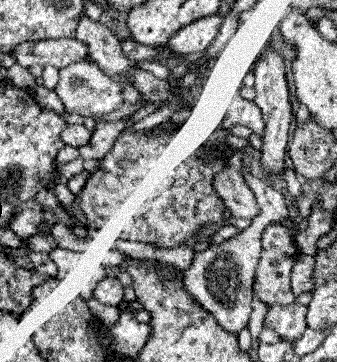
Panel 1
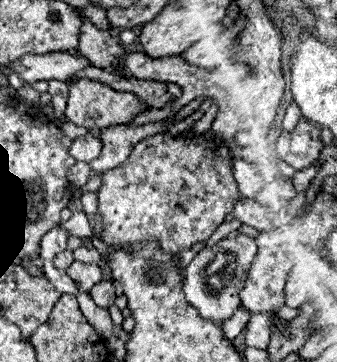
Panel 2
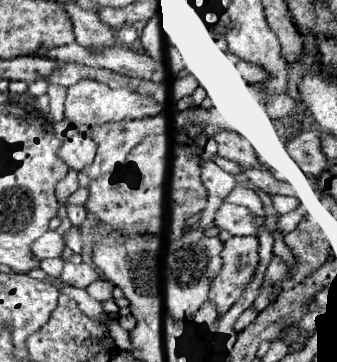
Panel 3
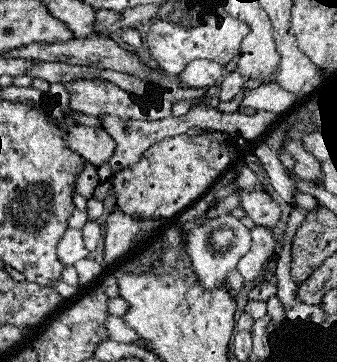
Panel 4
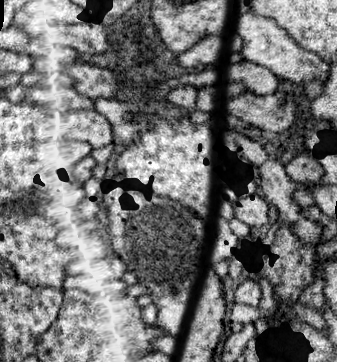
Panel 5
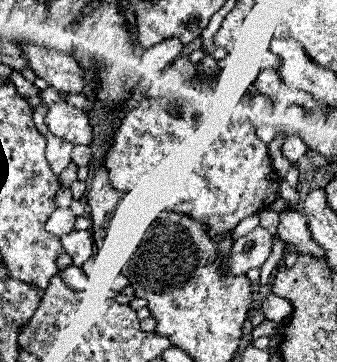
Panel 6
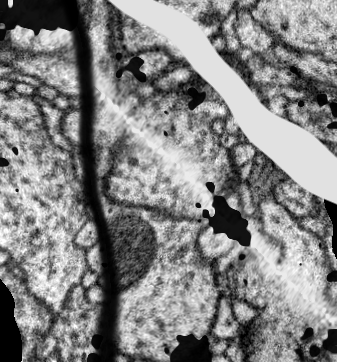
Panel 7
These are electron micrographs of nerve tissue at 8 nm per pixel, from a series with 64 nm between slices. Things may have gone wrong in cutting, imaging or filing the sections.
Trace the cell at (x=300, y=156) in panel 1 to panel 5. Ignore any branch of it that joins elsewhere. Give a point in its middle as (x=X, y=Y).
(x=304, y=170)

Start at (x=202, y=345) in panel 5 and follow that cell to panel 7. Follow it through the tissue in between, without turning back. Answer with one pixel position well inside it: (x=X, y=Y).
(x=140, y=267)

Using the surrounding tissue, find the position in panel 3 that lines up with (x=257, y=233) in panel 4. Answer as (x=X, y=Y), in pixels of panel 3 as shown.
(x=236, y=248)

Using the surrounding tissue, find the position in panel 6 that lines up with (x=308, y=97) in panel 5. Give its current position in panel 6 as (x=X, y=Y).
(x=333, y=117)

